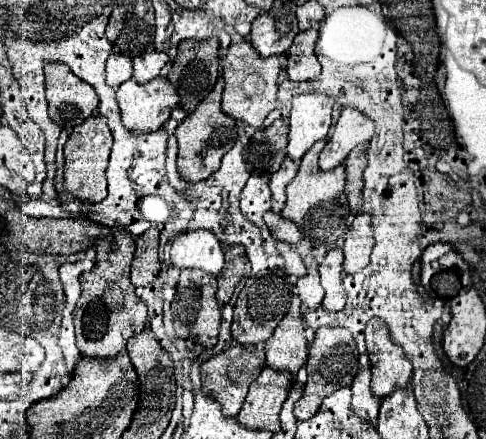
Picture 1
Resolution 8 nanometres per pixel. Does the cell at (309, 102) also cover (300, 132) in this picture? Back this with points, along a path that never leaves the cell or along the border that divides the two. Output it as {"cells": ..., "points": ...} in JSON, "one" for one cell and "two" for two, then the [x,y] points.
{"cells":"one","points":[[308,117]]}

